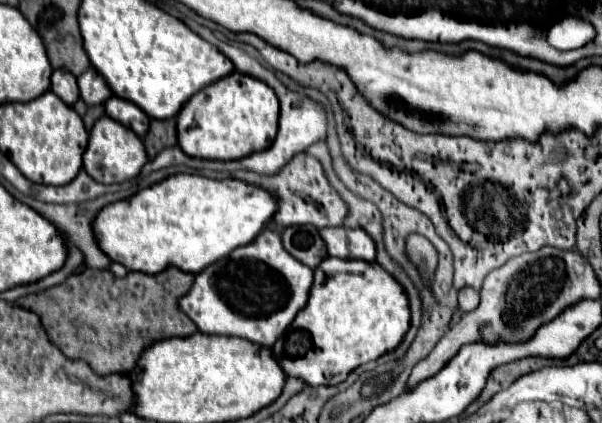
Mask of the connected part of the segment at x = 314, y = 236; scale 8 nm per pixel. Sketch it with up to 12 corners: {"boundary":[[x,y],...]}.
{"boundary":[[313,225],[283,229],[283,247],[315,269],[327,255]]}

